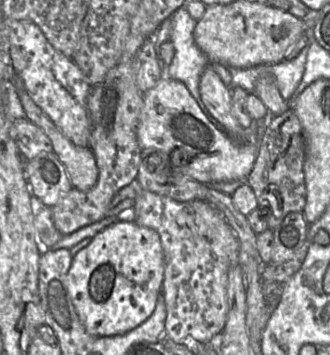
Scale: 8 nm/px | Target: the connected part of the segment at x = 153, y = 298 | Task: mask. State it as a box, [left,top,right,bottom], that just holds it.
[66,220,164,337]

